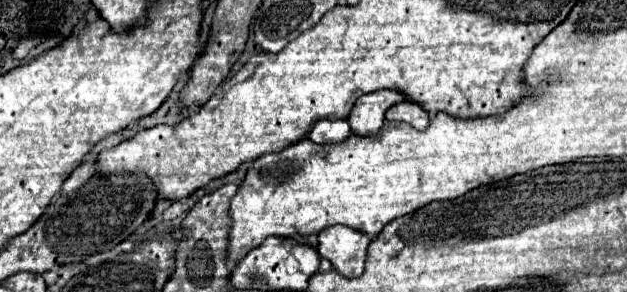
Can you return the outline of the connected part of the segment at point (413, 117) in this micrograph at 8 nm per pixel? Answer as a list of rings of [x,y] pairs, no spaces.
[[[404,101],[404,103],[398,103],[398,105],[392,105],[388,111],[386,111],[386,119],[388,121],[404,121],[404,123],[410,123],[412,127],[424,131],[428,127],[428,113],[414,101]]]

